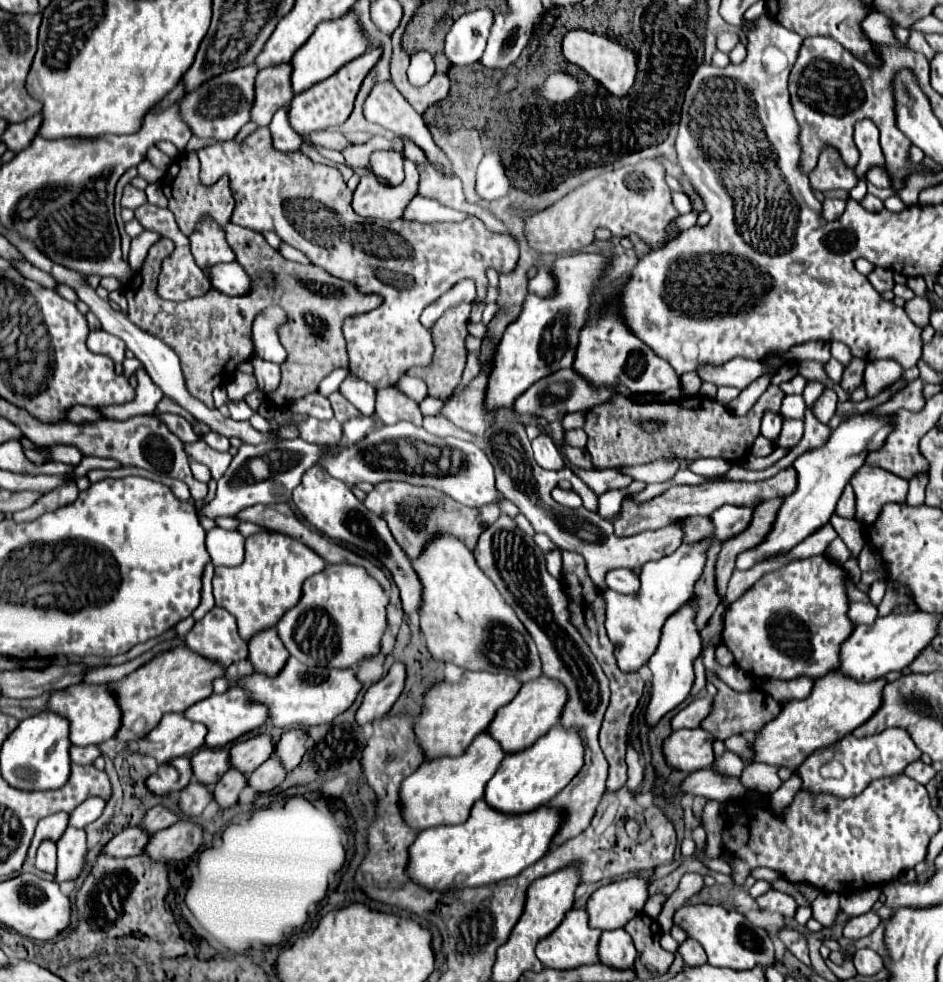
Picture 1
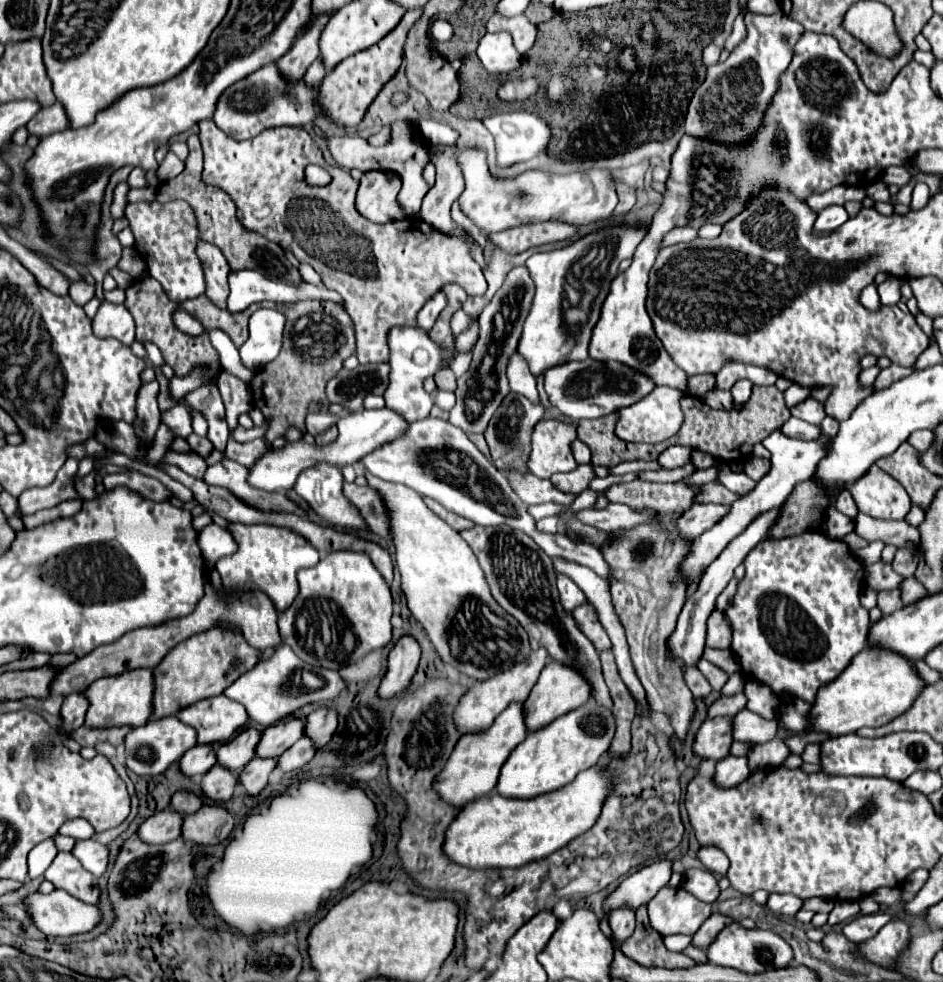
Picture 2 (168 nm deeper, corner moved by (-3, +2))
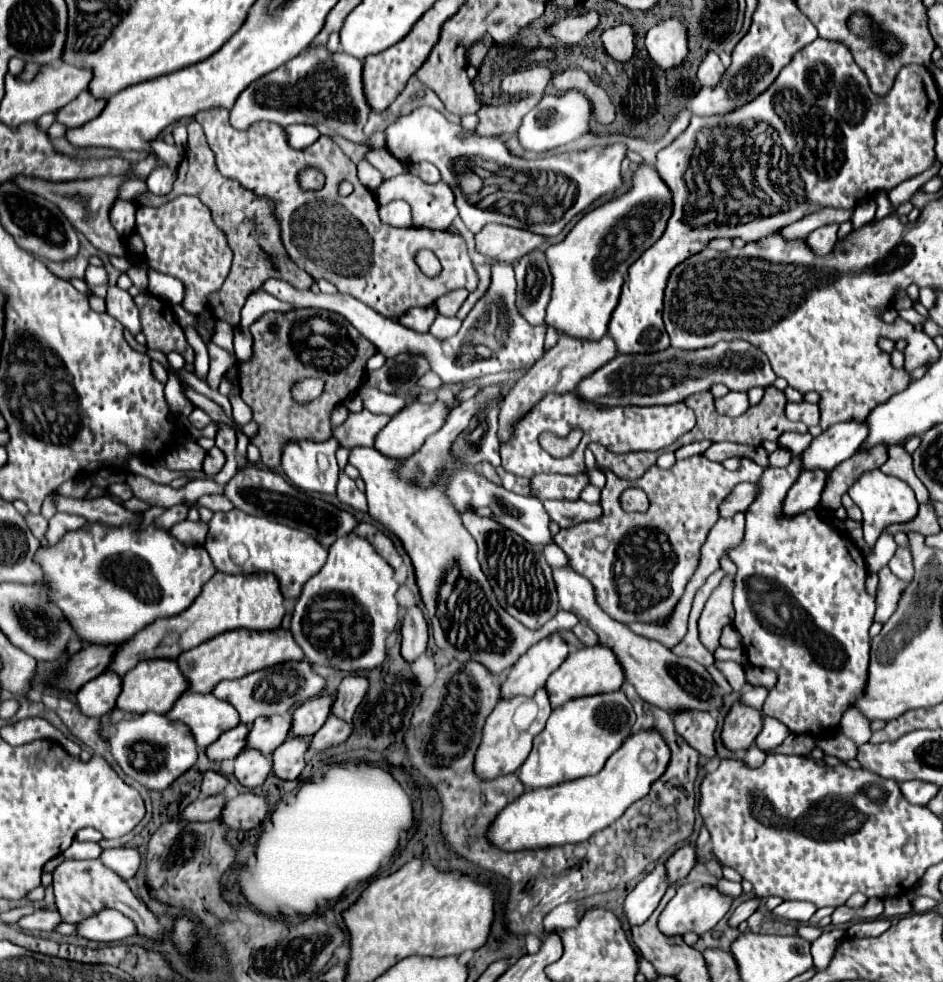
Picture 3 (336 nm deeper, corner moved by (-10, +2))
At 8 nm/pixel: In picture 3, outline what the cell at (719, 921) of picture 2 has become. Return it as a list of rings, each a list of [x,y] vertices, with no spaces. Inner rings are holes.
[[[750,899],[750,901],[740,903],[740,905],[728,915],[728,925],[730,925],[730,927],[738,927],[742,921],[746,921],[746,919],[756,911],[758,905],[760,905],[758,899]]]

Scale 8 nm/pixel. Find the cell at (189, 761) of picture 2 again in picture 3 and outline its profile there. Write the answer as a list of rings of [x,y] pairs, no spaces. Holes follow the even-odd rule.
[[[244,725],[228,729],[224,735],[220,735],[216,739],[216,743],[212,743],[206,749],[208,759],[214,761],[214,763],[220,763],[220,761],[226,761],[226,759],[234,759],[244,749],[246,733],[248,733],[248,727],[244,727]]]

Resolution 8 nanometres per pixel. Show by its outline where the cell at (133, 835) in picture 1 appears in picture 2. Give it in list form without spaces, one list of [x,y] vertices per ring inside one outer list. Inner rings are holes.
[[[161,811],[155,813],[153,817],[145,819],[143,825],[139,827],[139,837],[149,841],[149,843],[169,843],[177,837],[181,837],[181,827],[183,827],[183,813],[175,811]]]

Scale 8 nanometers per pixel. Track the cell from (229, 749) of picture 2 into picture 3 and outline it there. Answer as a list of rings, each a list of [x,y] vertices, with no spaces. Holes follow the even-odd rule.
[[[258,717],[248,731],[244,749],[260,749],[264,755],[272,755],[278,745],[282,745],[288,737],[290,721],[286,717]]]

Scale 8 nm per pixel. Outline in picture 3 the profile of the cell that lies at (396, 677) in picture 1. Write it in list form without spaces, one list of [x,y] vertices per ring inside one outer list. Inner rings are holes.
[[[410,607],[406,611],[400,633],[402,633],[402,657],[408,663],[414,663],[420,655],[426,653],[428,641],[428,625],[418,607]]]

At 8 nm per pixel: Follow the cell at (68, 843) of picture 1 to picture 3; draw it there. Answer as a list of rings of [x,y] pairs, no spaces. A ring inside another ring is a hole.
[[[116,847],[116,849],[102,849],[98,861],[112,869],[114,873],[118,873],[120,877],[134,877],[138,873],[140,867],[140,853],[136,849],[128,849],[128,847]]]

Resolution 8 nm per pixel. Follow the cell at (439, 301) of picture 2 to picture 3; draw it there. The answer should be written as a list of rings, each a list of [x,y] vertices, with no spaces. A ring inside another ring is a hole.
[[[430,305],[424,309],[410,309],[404,317],[400,317],[400,321],[404,321],[404,325],[408,325],[414,331],[426,333],[430,329],[432,321],[436,319],[436,315],[438,315],[438,307]]]

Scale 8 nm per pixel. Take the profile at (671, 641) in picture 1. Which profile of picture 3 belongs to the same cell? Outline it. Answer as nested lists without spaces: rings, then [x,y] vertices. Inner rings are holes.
[[[816,469],[816,471],[808,471],[802,473],[796,481],[796,485],[792,485],[792,489],[788,491],[784,505],[782,505],[782,513],[784,517],[794,517],[796,513],[804,513],[808,509],[814,509],[820,501],[820,493],[824,489],[826,483],[826,473]]]

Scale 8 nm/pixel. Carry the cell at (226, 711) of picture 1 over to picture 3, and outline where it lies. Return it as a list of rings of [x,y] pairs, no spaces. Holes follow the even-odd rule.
[[[186,693],[182,695],[174,707],[168,711],[170,719],[178,719],[186,723],[200,749],[206,749],[214,743],[224,731],[240,725],[240,715],[228,701],[220,701],[218,697],[202,695],[202,693]]]

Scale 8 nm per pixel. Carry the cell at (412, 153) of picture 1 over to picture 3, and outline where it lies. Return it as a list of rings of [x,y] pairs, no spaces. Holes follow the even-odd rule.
[[[428,162],[412,164],[409,170],[419,176],[424,182],[435,184],[441,180],[441,175],[436,166]]]

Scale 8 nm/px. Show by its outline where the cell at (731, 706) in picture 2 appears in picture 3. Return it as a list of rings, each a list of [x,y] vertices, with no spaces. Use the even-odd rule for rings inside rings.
[[[754,687],[754,689],[748,689],[746,693],[742,693],[742,697],[740,697],[738,703],[752,705],[754,709],[762,709],[762,705],[764,705],[764,701],[766,701],[766,695],[768,695],[768,689],[764,689],[764,687]]]

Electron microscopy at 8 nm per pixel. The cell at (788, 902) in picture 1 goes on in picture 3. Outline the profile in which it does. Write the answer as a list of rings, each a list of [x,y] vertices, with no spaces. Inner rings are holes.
[[[784,901],[772,911],[772,915],[780,917],[780,919],[788,919],[788,921],[808,923],[810,917],[814,915],[814,911],[816,911],[816,905],[812,905],[808,901]]]

